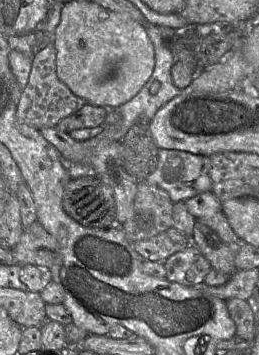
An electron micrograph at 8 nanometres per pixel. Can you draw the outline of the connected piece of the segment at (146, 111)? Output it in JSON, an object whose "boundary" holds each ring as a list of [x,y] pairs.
{"boundary":[[[144,23],[145,31],[150,38],[155,57],[155,66],[153,73],[148,82],[142,87],[136,96],[134,96],[128,102],[115,108],[115,111],[120,116],[120,123],[117,127],[117,133],[112,135],[113,140],[121,141],[126,135],[128,130],[138,122],[150,122],[156,113],[161,109],[168,101],[179,96],[182,90],[177,88],[172,79],[172,67],[176,62],[172,52],[166,47],[162,40],[160,33],[160,26],[156,26],[150,23]]]}

